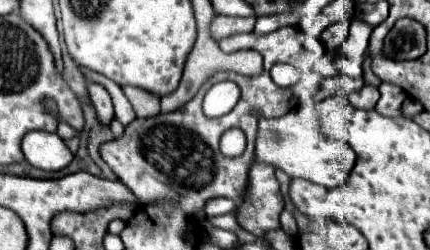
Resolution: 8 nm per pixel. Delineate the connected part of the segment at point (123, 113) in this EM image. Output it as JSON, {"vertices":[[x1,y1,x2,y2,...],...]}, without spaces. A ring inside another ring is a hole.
{"vertices":[[81,69,81,71,85,73,85,77,87,77,89,81,101,83,101,85,109,91,109,95,111,95,111,99,113,99,113,107,115,107,115,119,117,119,123,127,127,127,127,125,135,119,135,111,133,111,131,103,127,101,127,97,123,95,121,87,115,85,115,83,111,83,107,77,101,77,99,73,93,73,93,71,87,71,87,69]]}

